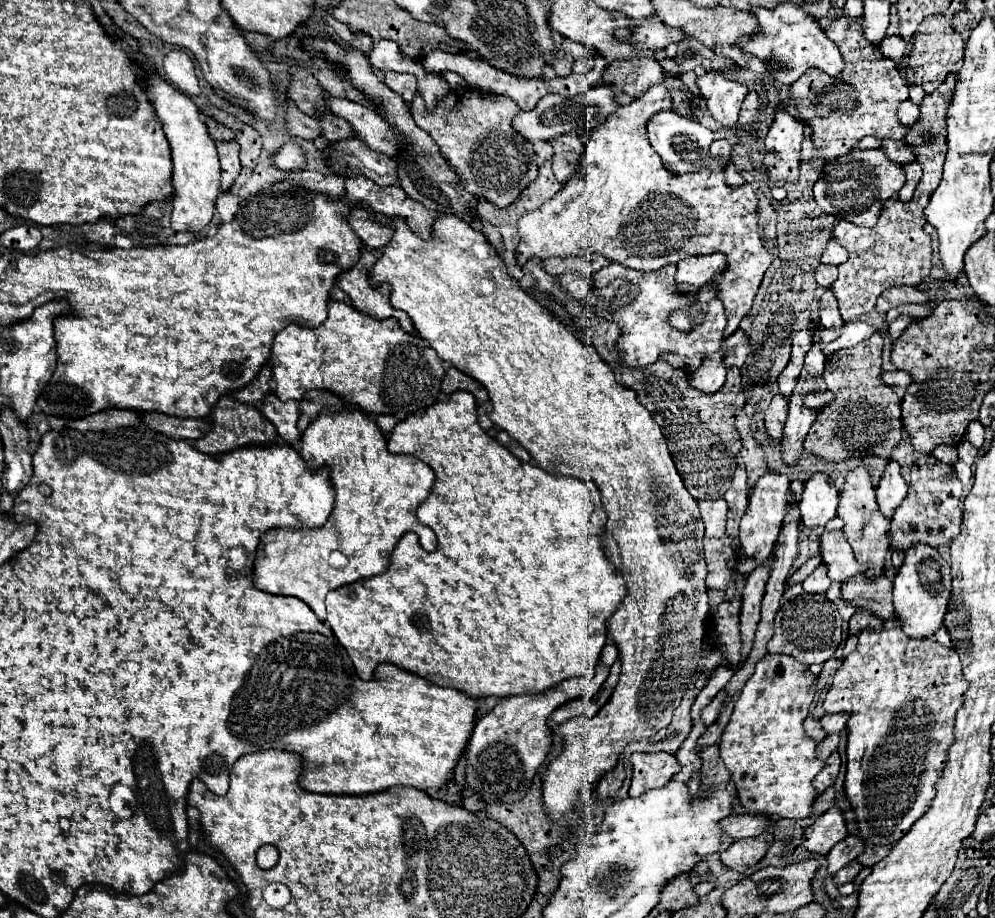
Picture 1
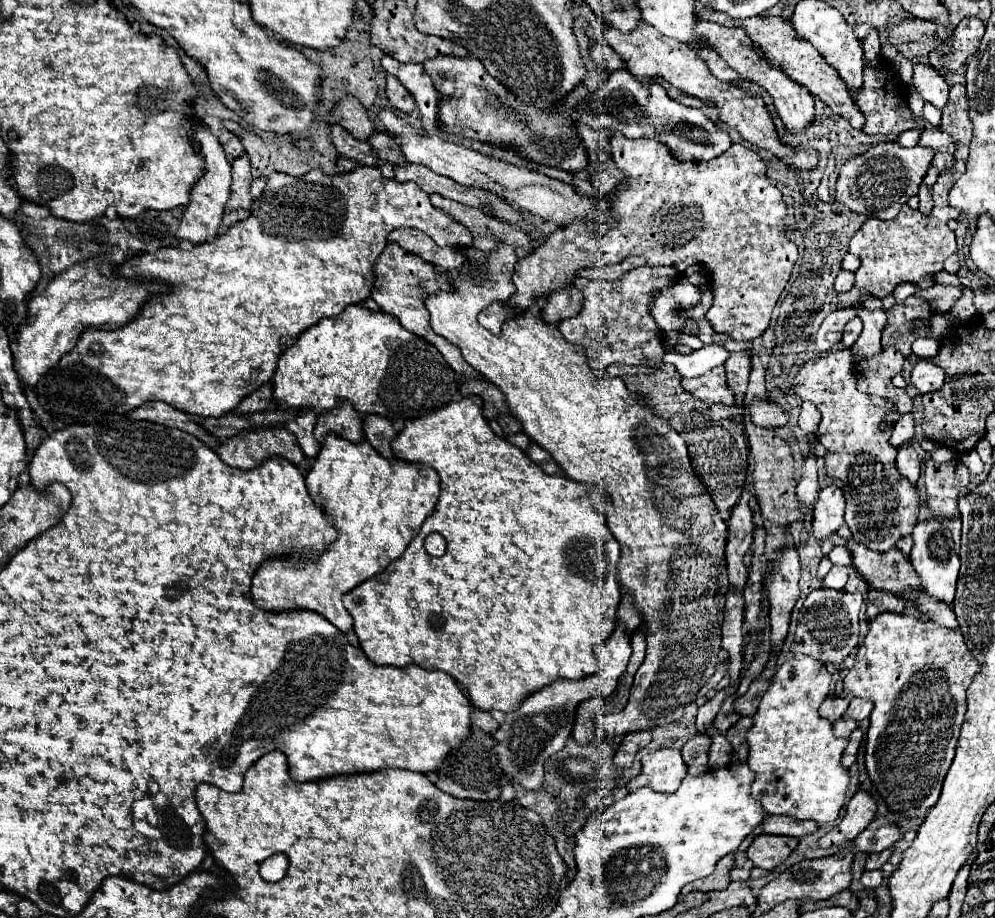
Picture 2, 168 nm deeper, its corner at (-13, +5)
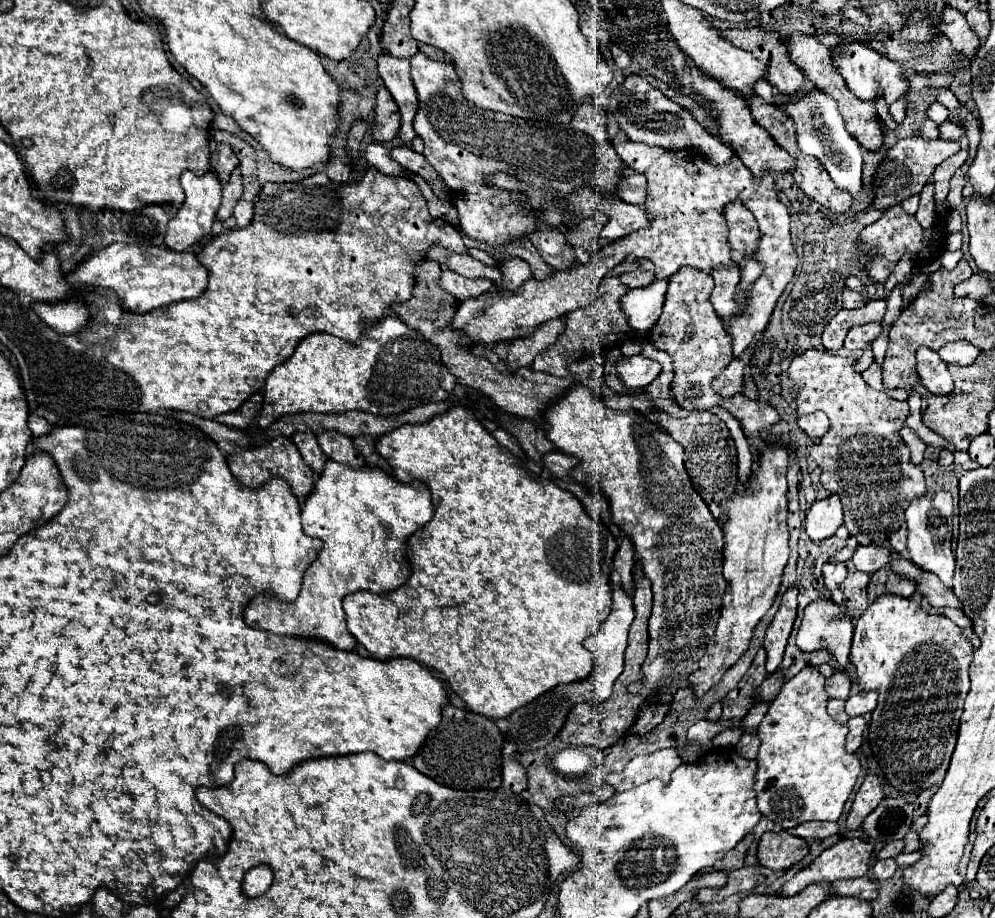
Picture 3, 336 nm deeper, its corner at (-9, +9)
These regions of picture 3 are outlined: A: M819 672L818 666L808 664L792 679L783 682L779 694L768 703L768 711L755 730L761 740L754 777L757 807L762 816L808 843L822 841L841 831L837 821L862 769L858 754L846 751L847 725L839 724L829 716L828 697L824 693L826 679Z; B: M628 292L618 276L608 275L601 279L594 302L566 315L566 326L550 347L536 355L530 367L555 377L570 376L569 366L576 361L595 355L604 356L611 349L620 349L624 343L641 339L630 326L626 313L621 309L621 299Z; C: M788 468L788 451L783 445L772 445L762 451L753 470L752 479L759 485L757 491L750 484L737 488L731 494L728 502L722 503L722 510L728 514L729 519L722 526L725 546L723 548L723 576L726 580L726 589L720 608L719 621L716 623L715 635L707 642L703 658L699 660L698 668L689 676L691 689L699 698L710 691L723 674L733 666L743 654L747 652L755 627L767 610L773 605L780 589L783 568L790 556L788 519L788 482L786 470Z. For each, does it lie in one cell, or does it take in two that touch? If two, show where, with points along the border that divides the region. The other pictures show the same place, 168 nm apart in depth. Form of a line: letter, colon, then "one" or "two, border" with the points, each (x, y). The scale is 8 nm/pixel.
A: two, border (836, 822), (810, 820), (800, 822), (786, 830)
B: one
C: one

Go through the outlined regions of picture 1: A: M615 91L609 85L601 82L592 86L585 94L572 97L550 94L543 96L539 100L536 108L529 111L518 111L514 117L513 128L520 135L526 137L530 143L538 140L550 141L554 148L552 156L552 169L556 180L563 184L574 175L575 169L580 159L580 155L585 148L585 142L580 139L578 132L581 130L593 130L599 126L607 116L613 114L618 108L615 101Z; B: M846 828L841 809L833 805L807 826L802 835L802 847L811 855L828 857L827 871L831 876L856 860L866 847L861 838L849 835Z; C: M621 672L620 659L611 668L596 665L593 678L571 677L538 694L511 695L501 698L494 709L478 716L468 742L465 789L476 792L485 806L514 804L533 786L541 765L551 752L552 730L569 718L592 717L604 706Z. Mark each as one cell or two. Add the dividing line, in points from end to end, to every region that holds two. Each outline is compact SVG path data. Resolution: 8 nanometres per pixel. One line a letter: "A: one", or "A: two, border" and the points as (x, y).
A: two, border (577, 133), (575, 131), (568, 131), (556, 135), (549, 140)
B: two, border (849, 835), (838, 841), (829, 850), (827, 855)
C: two, border (609, 669), (591, 698), (576, 696), (568, 699), (547, 718), (546, 723), (552, 729)

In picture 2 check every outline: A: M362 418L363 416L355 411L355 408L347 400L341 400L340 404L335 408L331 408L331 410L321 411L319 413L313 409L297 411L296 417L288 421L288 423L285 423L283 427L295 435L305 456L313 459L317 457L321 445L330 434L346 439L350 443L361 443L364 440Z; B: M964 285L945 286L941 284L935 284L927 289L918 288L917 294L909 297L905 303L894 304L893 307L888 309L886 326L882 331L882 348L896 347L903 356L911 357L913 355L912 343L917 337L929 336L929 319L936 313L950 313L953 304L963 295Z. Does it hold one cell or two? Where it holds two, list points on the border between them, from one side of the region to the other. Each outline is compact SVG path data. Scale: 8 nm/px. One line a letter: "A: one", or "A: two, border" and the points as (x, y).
A: two, border (317, 413), (313, 435), (321, 444)
B: two, border (916, 294), (922, 296), (930, 304), (933, 312)

